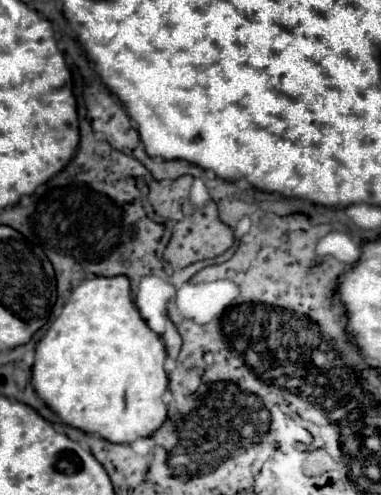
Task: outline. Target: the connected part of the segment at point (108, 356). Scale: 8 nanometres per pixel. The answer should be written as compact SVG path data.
M92 277L72 289L70 301L60 317L38 343L32 383L36 393L64 423L84 433L100 435L110 443L134 443L140 437L150 437L168 417L168 405L162 401L162 395L168 391L168 373L164 371L166 357L162 337L146 325L132 301L128 277Z

